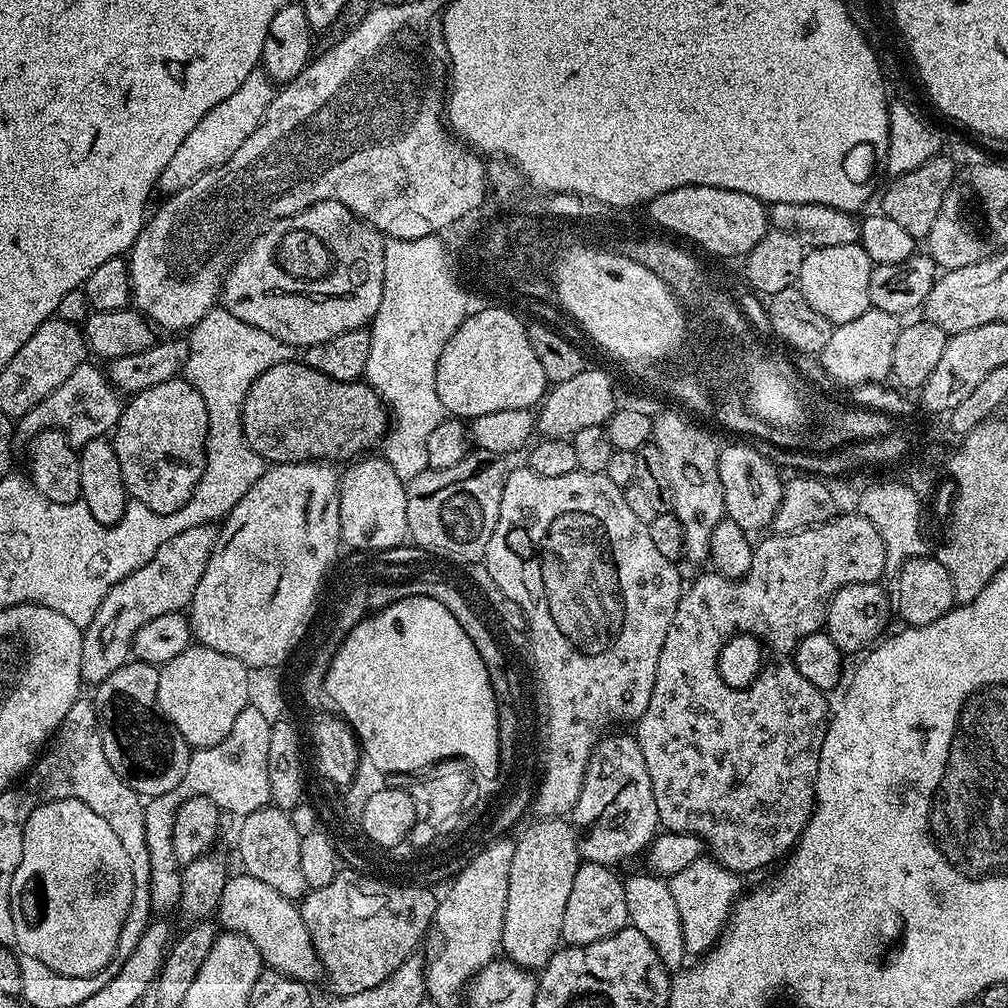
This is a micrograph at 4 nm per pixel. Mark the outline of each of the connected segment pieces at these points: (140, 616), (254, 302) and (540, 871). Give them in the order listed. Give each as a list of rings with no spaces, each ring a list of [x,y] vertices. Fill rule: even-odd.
[[[216,524],[194,526],[190,530],[182,530],[182,534],[174,534],[170,542],[165,542],[158,554],[146,562],[134,574],[122,578],[102,598],[102,606],[98,606],[98,614],[83,629],[82,670],[80,679],[85,685],[98,686],[114,670],[127,664],[133,655],[132,640],[146,626],[146,622],[158,618],[161,614],[184,612],[192,603],[194,590],[198,590],[200,575],[206,570],[208,560],[216,545],[218,528]]]
[[[329,200],[275,221],[274,228],[276,244],[264,240],[253,246],[248,260],[235,261],[229,267],[218,297],[222,307],[230,310],[234,318],[242,318],[242,322],[250,322],[250,326],[258,326],[258,330],[266,330],[266,334],[274,334],[274,338],[293,346],[321,344],[346,334],[346,330],[371,325],[382,303],[385,237],[346,206]],[[275,248],[276,260],[264,260],[264,252]]]
[[[567,819],[535,821],[520,837],[514,840],[514,862],[510,862],[510,886],[506,890],[506,918],[502,922],[503,955],[520,968],[542,970],[561,947],[562,918],[566,915],[566,902],[574,886],[574,874],[581,866],[576,830]]]

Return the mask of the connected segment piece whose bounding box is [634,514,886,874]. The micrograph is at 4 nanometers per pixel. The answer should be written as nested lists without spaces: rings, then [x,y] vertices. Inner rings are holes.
[[[838,514],[834,519],[826,521],[824,524],[819,524],[813,528],[807,528],[801,532],[791,532],[785,536],[777,536],[775,534],[768,534],[761,544],[757,543],[752,550],[752,565],[750,570],[744,577],[740,580],[728,580],[724,576],[720,575],[719,572],[715,570],[708,570],[705,576],[700,576],[692,585],[685,587],[683,589],[680,601],[678,602],[678,610],[674,610],[674,622],[670,622],[670,630],[666,630],[666,642],[662,642],[662,654],[658,654],[658,674],[654,678],[654,694],[650,694],[650,706],[646,706],[646,714],[642,714],[642,718],[635,721],[634,724],[634,735],[638,746],[642,750],[642,758],[646,758],[646,770],[650,774],[650,786],[654,790],[654,806],[658,806],[658,818],[660,819],[660,828],[670,831],[670,832],[685,832],[686,834],[694,834],[698,838],[702,838],[705,842],[707,851],[710,853],[711,859],[716,860],[722,866],[726,866],[730,871],[737,874],[745,874],[744,872],[756,872],[759,868],[764,868],[767,864],[775,865],[777,862],[783,861],[787,857],[788,853],[792,851],[793,848],[797,847],[800,836],[806,830],[806,826],[810,822],[812,817],[812,811],[816,809],[816,779],[818,778],[818,758],[822,754],[822,742],[826,738],[828,733],[828,726],[830,723],[830,707],[828,708],[829,698],[823,691],[815,688],[810,682],[806,680],[799,673],[797,668],[792,662],[786,662],[786,664],[772,664],[764,666],[760,675],[756,677],[754,681],[749,685],[748,688],[742,689],[732,689],[726,684],[719,676],[719,652],[722,650],[723,646],[732,636],[750,635],[755,636],[757,640],[763,642],[767,647],[773,648],[776,652],[787,652],[787,654],[792,654],[796,651],[796,646],[800,640],[806,638],[808,635],[812,635],[815,632],[821,631],[824,628],[824,619],[828,613],[828,604],[834,598],[834,594],[838,590],[842,590],[842,586],[850,586],[851,584],[857,584],[858,582],[866,582],[867,584],[877,583],[884,576],[884,567],[886,566],[886,548],[882,546],[882,534],[878,532],[878,527],[874,526],[870,522],[869,518],[866,518],[859,514],[852,514],[852,516],[844,516],[844,514]]]

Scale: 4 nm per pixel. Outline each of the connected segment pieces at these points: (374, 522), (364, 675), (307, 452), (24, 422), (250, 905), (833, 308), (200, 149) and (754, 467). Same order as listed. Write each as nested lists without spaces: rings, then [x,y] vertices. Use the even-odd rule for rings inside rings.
[[[360,458],[343,469],[340,478],[340,539],[352,548],[384,554],[409,539],[406,484],[383,458]]]
[[[407,596],[398,602],[388,604],[385,608],[358,622],[353,629],[350,629],[348,636],[341,642],[337,652],[329,662],[323,686],[328,692],[329,701],[334,705],[335,711],[348,721],[348,724],[355,732],[363,755],[365,757],[368,755],[369,762],[380,772],[422,771],[421,773],[423,773],[425,770],[439,764],[441,760],[456,760],[457,758],[467,762],[481,773],[484,771],[496,774],[500,771],[498,710],[496,709],[496,695],[492,689],[492,679],[488,673],[488,667],[486,662],[482,662],[482,654],[478,654],[474,642],[470,642],[466,630],[462,630],[458,618],[454,618],[454,614],[450,614],[450,610],[446,610],[446,606],[442,606],[442,602],[438,602],[434,598]]]
[[[293,358],[278,366],[270,366],[270,370],[266,370],[266,374],[262,374],[254,382],[254,386],[250,386],[246,402],[242,406],[242,430],[248,445],[265,462],[348,462],[367,453],[364,451],[374,447],[376,443],[377,447],[385,439],[390,431],[390,409],[383,397],[363,379],[338,382],[334,378],[326,378],[326,374],[314,370],[309,364]]]
[[[86,362],[54,390],[54,394],[46,394],[38,406],[34,406],[25,416],[19,417],[14,424],[14,440],[17,445],[27,445],[39,432],[55,428],[64,432],[69,442],[82,446],[99,436],[108,436],[120,421],[120,413],[124,411],[125,401],[121,393],[108,379],[105,369],[95,368],[92,362]]]
[[[247,874],[239,875],[229,875],[222,890],[218,909],[219,927],[230,932],[241,932],[250,938],[267,967],[301,982],[321,979],[320,960],[316,957],[314,942],[306,930],[306,922],[300,916],[299,907],[278,894],[278,890],[266,886],[266,882],[258,882],[258,878]]]
[[[861,244],[813,248],[805,251],[798,287],[809,306],[818,310],[818,314],[822,314],[822,318],[832,325],[854,322],[854,318],[862,318],[862,314],[872,307],[870,274],[873,267],[871,258]]]
[[[263,67],[254,69],[247,76],[246,82],[242,82],[242,86],[238,86],[238,90],[230,94],[230,98],[218,102],[218,106],[214,106],[214,110],[205,114],[198,126],[190,130],[190,135],[183,140],[182,146],[178,146],[174,158],[170,158],[166,170],[162,170],[157,189],[166,196],[176,195],[198,178],[202,178],[202,174],[222,167],[232,157],[234,150],[238,150],[238,146],[242,146],[242,142],[246,142],[246,138],[250,138],[250,134],[258,130],[273,95],[274,85],[264,73]]]
[[[751,443],[728,444],[719,449],[718,478],[722,478],[724,511],[742,530],[755,534],[759,528],[767,529],[782,502],[785,481],[780,480],[781,469],[756,450]]]

